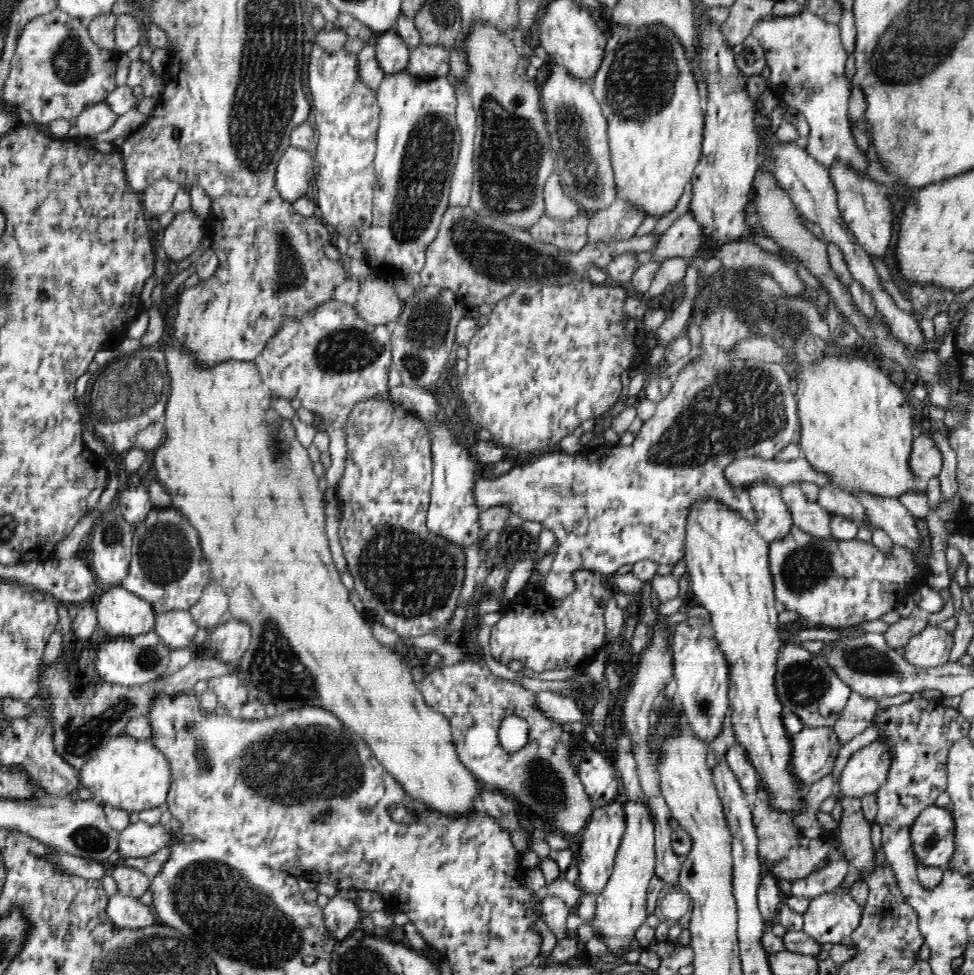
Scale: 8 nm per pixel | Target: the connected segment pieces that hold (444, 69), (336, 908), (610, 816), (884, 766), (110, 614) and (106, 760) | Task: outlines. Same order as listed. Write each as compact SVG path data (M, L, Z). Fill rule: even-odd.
M420 43L410 49L408 72L423 80L449 74L449 49L442 45Z
M336 895L330 898L323 909L323 919L330 934L339 942L351 936L359 928L360 909L358 902Z
M619 797L604 806L593 809L591 818L581 833L580 848L576 854L575 868L580 871L580 890L584 894L600 895L613 872L613 865L618 853L621 840L626 830L626 813L623 799Z
M877 738L853 753L839 777L844 797L874 794L885 783L892 762L892 753L884 741Z
M122 585L104 588L96 612L108 638L134 638L154 630L156 612L152 604Z
M126 734L112 737L78 772L81 786L91 792L100 803L128 810L136 816L142 810L165 808L167 794L171 785L171 768L163 752L154 746L151 737L137 739Z

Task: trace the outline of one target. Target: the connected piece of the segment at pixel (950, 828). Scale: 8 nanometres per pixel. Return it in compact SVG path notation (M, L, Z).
M935 804L915 818L911 842L918 864L944 868L955 852L955 824L950 811Z

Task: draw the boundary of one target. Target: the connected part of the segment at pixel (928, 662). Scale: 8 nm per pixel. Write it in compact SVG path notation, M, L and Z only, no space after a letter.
M938 626L926 627L903 646L904 658L920 670L943 666L950 661L953 633Z

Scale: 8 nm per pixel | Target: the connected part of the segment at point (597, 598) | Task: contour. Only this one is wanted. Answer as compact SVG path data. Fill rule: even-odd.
M576 570L573 577L576 581L575 590L564 600L556 600L545 592L543 589L545 578L540 578L538 582L531 582L531 579L527 582L516 600L509 607L503 608L503 615L491 628L490 652L494 660L505 664L519 660L532 672L546 672L546 670L560 670L566 666L584 666L594 654L604 648L606 634L604 610L612 591L606 587L607 580L599 573Z

